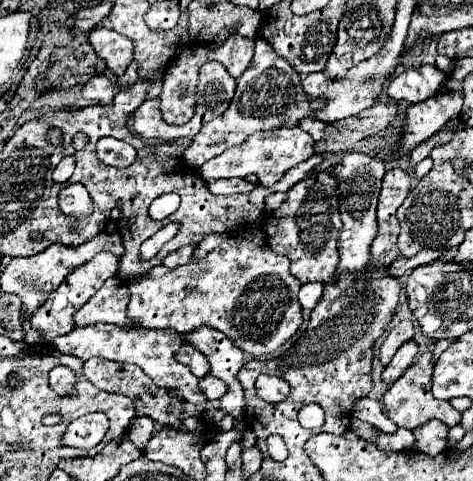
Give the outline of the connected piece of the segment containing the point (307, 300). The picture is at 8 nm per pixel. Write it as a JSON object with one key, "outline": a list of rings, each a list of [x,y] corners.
{"outline":[[[313,282],[313,284],[303,284],[301,290],[299,290],[299,302],[303,308],[307,310],[313,310],[319,300],[323,296],[323,284],[321,282]]]}

